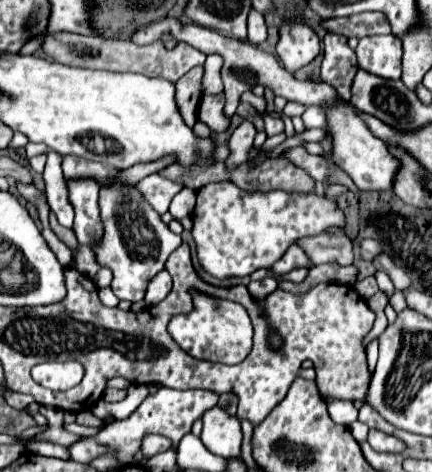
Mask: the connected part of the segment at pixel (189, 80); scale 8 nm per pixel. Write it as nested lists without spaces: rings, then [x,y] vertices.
[[[203,65],[191,69],[179,79],[179,105],[189,105],[189,93],[199,93],[199,77],[203,77]]]

